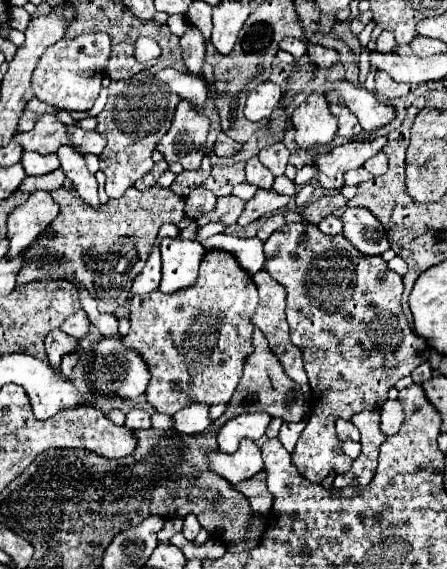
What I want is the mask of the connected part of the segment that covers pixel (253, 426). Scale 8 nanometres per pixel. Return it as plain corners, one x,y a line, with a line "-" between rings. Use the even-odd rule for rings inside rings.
244,413
230,419
218,433
218,449
224,453
234,453
240,439
260,439
270,425
268,413

